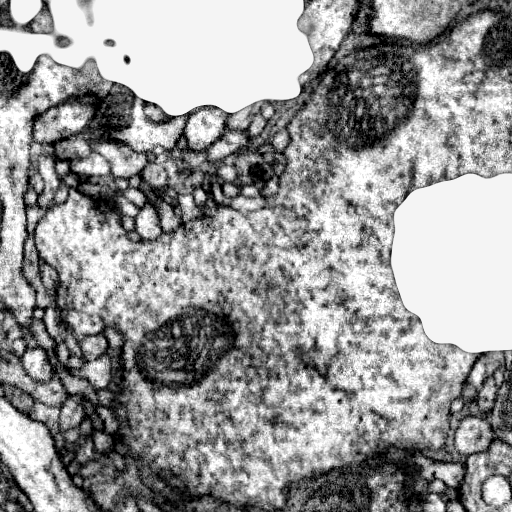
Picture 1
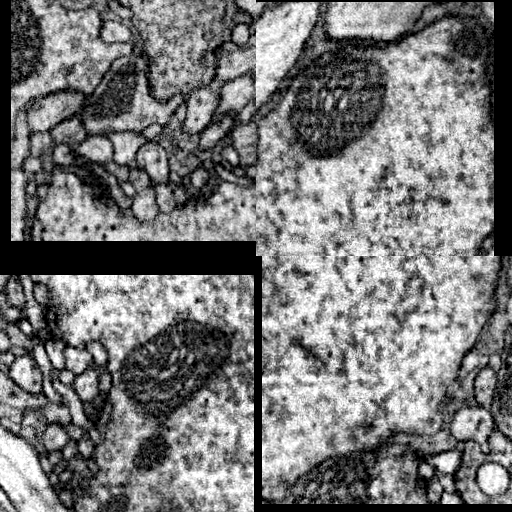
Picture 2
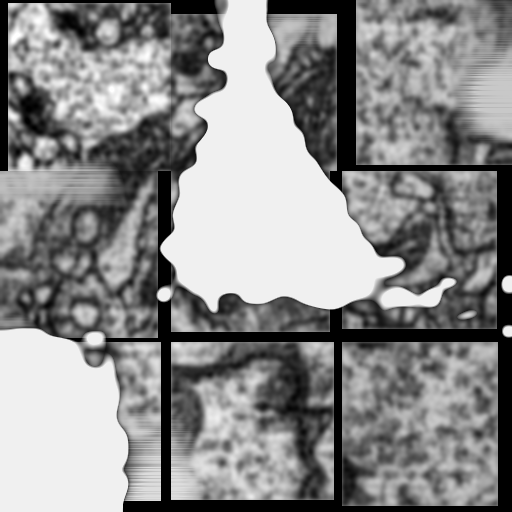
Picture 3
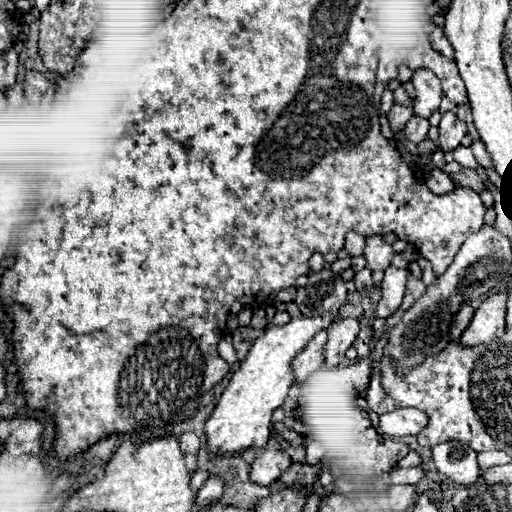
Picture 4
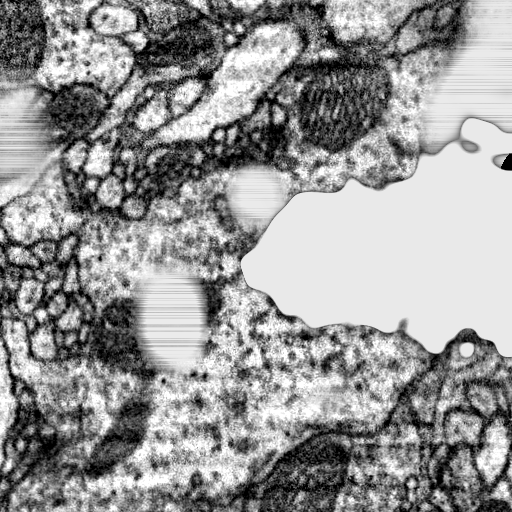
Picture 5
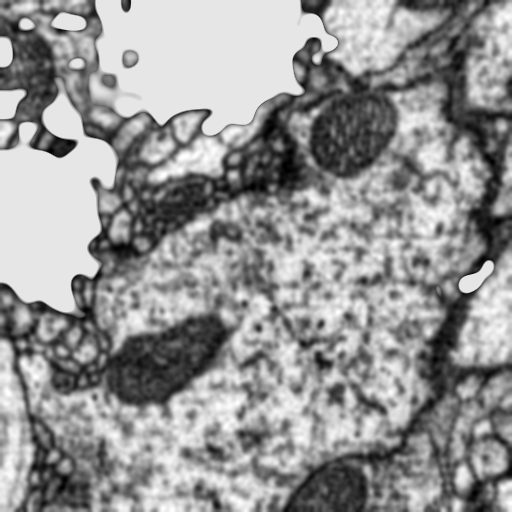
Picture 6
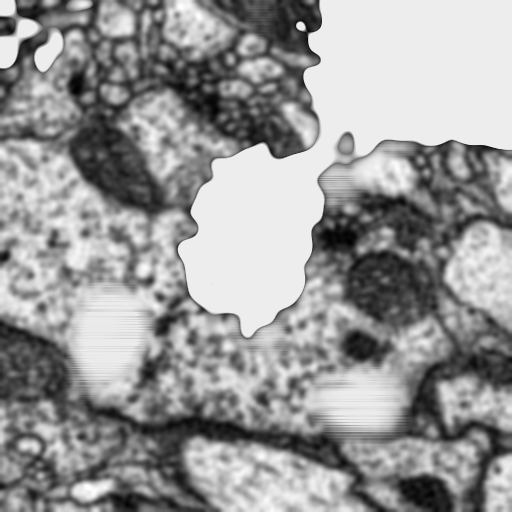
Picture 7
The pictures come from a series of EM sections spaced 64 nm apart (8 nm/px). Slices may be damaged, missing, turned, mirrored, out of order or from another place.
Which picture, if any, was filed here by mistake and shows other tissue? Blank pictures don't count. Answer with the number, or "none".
none

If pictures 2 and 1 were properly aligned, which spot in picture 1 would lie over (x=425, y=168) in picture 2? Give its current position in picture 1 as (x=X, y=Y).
(x=454, y=172)

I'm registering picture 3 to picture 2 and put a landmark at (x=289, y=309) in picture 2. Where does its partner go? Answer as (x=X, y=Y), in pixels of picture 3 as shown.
(x=404, y=471)

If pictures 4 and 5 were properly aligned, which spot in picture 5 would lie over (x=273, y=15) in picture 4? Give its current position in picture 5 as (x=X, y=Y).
(x=185, y=439)

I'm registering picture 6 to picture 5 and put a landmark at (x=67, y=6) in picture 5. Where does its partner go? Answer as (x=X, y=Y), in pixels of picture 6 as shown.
(x=75, y=40)

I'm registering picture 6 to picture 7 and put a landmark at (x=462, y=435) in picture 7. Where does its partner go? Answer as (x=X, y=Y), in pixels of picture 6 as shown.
(x=511, y=106)

